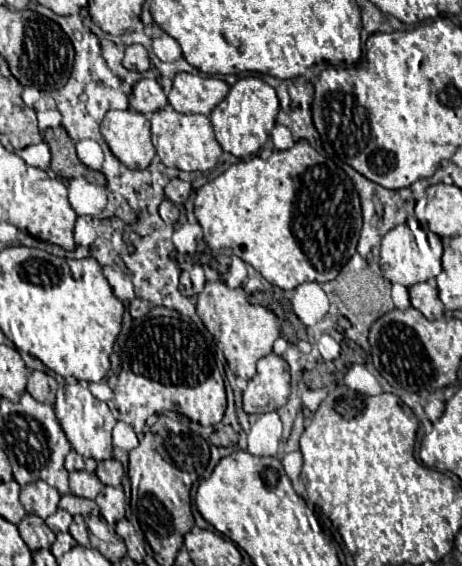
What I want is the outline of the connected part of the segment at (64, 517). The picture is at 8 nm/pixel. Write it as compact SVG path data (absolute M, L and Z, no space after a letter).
M59 508L53 516L49 516L49 518L45 520L45 524L47 524L53 532L67 532L71 522L73 522L71 514L69 514L69 512L65 512L65 510L61 510L61 508Z

